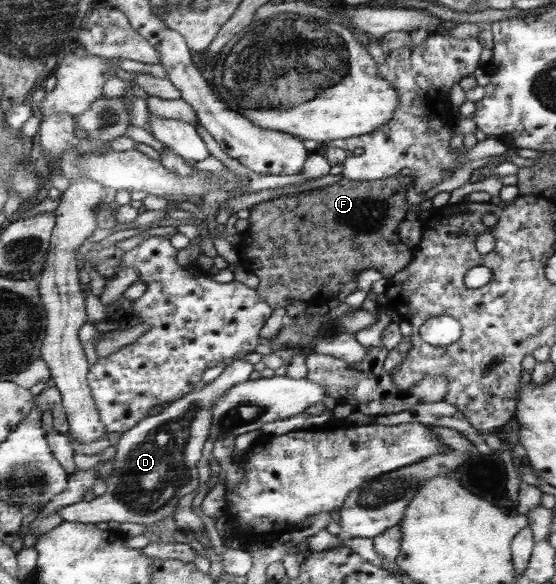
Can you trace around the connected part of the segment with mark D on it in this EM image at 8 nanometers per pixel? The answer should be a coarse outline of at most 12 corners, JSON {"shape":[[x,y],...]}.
{"shape":[[226,363],[122,433],[107,491],[63,522],[158,523],[198,489],[211,406],[249,380]]}

